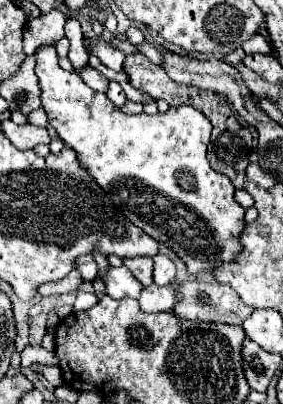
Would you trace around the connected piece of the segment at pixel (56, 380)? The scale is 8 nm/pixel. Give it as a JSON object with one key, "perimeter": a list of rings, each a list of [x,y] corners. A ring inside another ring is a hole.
{"perimeter":[[[33,365],[31,367],[35,373],[41,373],[53,387],[61,387],[65,381],[63,381],[63,375],[61,375],[61,369],[59,367],[43,367],[43,365]]]}

